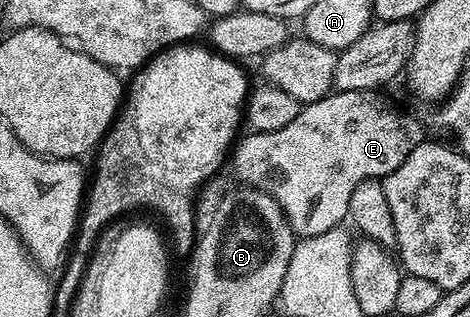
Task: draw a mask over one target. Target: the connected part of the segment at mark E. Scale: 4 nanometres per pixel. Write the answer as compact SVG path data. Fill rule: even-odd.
M335 91L330 95L326 95L324 99L306 104L306 106L299 110L297 117L293 117L293 121L289 121L289 125L285 125L285 129L277 129L273 133L261 133L260 131L247 133L244 139L242 136L233 147L235 175L240 179L238 182L248 187L265 191L273 196L279 202L279 208L285 213L285 217L289 221L291 228L295 230L296 236L305 239L317 237L317 233L325 233L329 229L340 226L348 218L349 197L353 197L353 189L357 189L357 185L366 179L383 180L389 173L393 173L393 169L397 169L397 165L401 165L401 161L405 161L405 157L409 157L409 153L413 153L416 145L424 142L425 139L422 125L413 116L406 115L403 111L398 111L393 104L386 103L379 95L382 94L375 91Z

